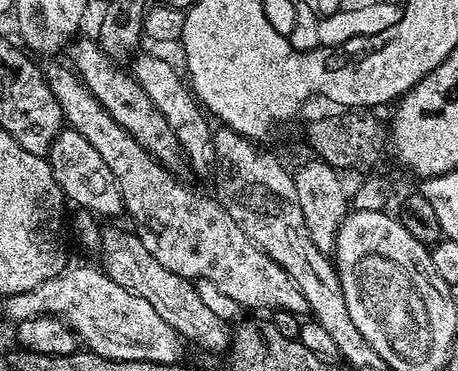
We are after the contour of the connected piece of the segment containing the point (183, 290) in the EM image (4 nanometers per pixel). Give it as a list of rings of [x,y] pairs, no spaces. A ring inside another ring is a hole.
[[[104,227],[101,232],[101,249],[103,248],[102,271],[106,272],[117,286],[125,286],[129,294],[137,294],[137,298],[145,298],[169,326],[179,333],[184,341],[196,344],[199,348],[204,348],[207,352],[226,353],[231,346],[233,328],[228,321],[215,316],[209,306],[205,306],[202,298],[198,296],[194,283],[184,276],[173,274],[173,270],[165,270],[145,246],[141,246],[138,236],[134,231],[122,232],[119,228]]]

